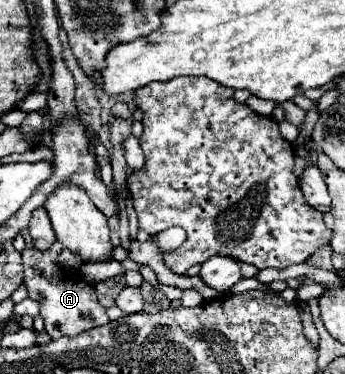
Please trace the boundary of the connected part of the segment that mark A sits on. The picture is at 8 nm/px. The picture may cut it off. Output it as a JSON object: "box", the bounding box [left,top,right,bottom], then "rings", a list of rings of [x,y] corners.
{"box":[22,241,110,337],"rings":[[[54,241],[48,251],[40,251],[36,247],[26,247],[22,251],[24,265],[24,285],[28,287],[28,297],[40,303],[40,317],[44,319],[44,331],[52,337],[76,337],[86,329],[94,329],[110,323],[106,309],[98,303],[94,285],[82,281],[76,273],[66,273],[58,265],[58,255],[64,247]]]}

